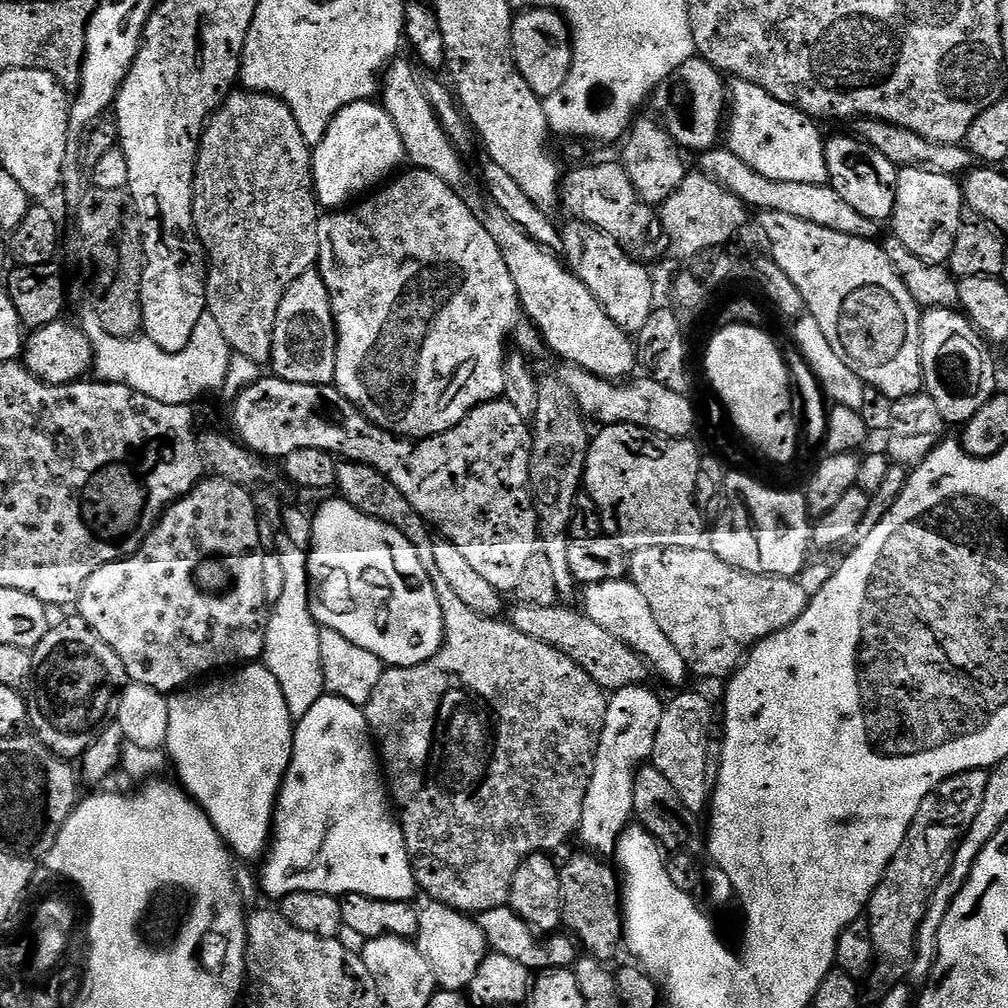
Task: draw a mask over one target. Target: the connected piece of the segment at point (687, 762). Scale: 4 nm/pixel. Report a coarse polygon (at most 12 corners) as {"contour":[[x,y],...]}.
{"contour":[[712,704],[664,705],[651,767],[694,813],[710,804]]}

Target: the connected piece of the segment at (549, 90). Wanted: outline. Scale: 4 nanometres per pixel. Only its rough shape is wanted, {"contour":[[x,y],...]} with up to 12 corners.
{"contour":[[548,8],[512,22],[512,57],[538,97],[572,69],[568,22]]}

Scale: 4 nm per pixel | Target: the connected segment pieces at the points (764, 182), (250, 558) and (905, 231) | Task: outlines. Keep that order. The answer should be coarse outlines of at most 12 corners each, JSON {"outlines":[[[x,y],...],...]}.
{"outlines":[[[726,146],[699,171],[749,209],[873,239],[877,221],[829,183],[778,182]],[[205,478],[78,615],[165,694],[259,661],[252,492]],[[900,168],[890,221],[910,254],[947,265],[961,181]]]}

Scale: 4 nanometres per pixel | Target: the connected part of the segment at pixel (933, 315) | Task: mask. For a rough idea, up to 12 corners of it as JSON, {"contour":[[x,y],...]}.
{"contour":[[967,316],[920,317],[923,391],[949,425],[997,395],[989,345]]}

